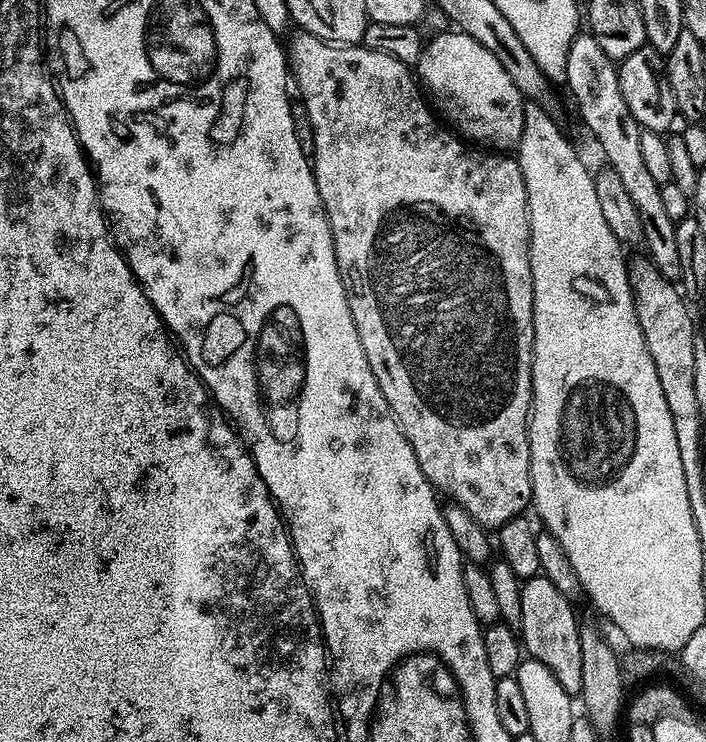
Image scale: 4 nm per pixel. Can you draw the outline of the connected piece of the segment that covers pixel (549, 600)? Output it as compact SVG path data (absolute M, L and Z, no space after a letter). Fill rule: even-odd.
M543 574L532 576L530 579L523 581L520 585L522 590L522 618L518 625L519 635L522 637L522 648L531 659L542 662L554 673L554 678L558 678L558 683L562 685L562 690L569 694L579 694L582 690L582 642L580 641L580 624L576 620L576 612L572 609L573 601L564 596L546 578Z

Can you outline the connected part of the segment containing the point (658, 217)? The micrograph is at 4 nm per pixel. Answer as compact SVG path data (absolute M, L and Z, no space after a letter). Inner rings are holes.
M578 34L570 46L570 54L566 60L566 85L572 91L572 96L576 99L576 104L580 107L580 116L584 119L584 124L590 131L596 135L596 144L604 151L603 163L618 174L620 181L624 183L626 191L630 193L634 206L638 209L638 218L642 218L642 232L644 234L643 245L646 248L647 255L651 256L652 262L658 271L663 274L667 280L676 282L680 279L682 262L678 259L678 242L674 238L676 233L676 221L670 218L670 213L666 211L662 203L662 185L654 182L654 177L649 173L645 165L645 159L642 158L642 129L634 114L630 114L630 106L626 106L625 99L622 98L622 90L618 90L617 65L608 57L606 50L598 46L591 34Z

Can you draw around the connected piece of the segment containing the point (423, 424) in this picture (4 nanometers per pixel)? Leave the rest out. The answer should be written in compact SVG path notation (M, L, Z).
M296 30L289 40L286 40L286 55L290 65L290 76L294 81L294 88L300 91L304 99L304 108L308 111L308 124L312 127L312 148L310 144L310 163L312 173L318 186L318 194L324 203L324 213L328 215L328 225L334 238L334 254L338 262L340 277L344 288L348 292L348 305L350 314L354 318L354 326L358 330L358 338L362 342L362 350L366 350L366 362L370 362L370 370L390 406L392 415L404 431L404 436L410 442L414 450L414 458L418 458L418 466L422 466L422 474L427 478L437 493L448 495L447 499L453 504L462 506L470 518L477 520L486 530L498 530L506 522L510 522L515 516L521 515L532 502L532 471L530 470L530 442L528 441L528 422L532 410L532 347L534 346L534 286L532 285L532 267L530 266L529 245L532 243L532 231L528 221L528 195L526 194L526 182L520 169L519 159L501 154L496 150L481 150L476 146L469 146L459 135L453 134L439 119L432 117L428 109L429 101L414 75L413 69L407 64L398 62L398 58L390 58L390 54L382 54L378 50L365 48L359 44L333 44L320 36L315 36L303 30Z

